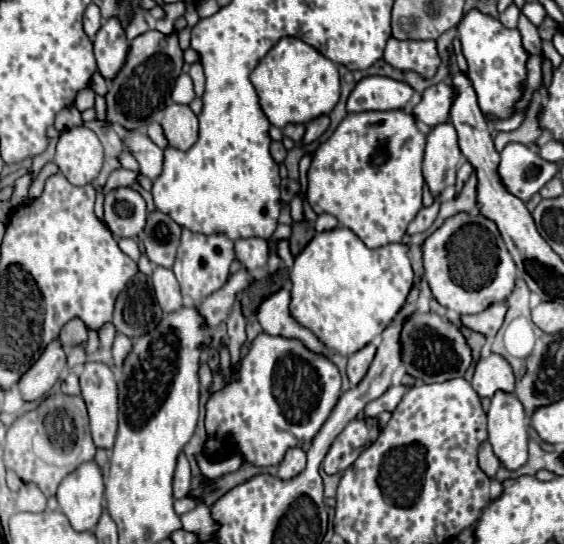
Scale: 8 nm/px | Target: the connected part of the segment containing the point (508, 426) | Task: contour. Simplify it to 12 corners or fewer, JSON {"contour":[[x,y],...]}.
{"contour":[[496,391],[488,441],[506,469],[528,461],[526,413]]}

